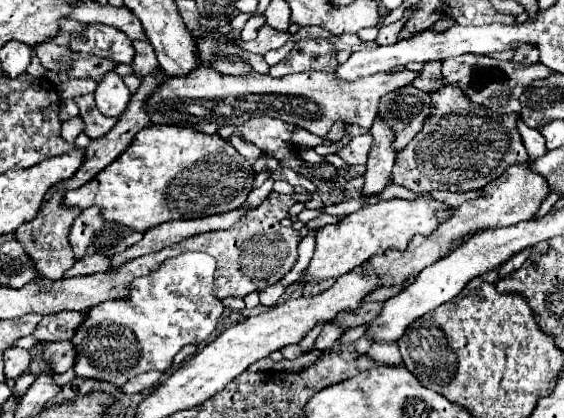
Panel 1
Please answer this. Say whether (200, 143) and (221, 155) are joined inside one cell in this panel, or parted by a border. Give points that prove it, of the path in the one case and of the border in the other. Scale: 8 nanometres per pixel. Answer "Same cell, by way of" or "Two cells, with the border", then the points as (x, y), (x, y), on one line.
Same cell, by way of (210, 148)

